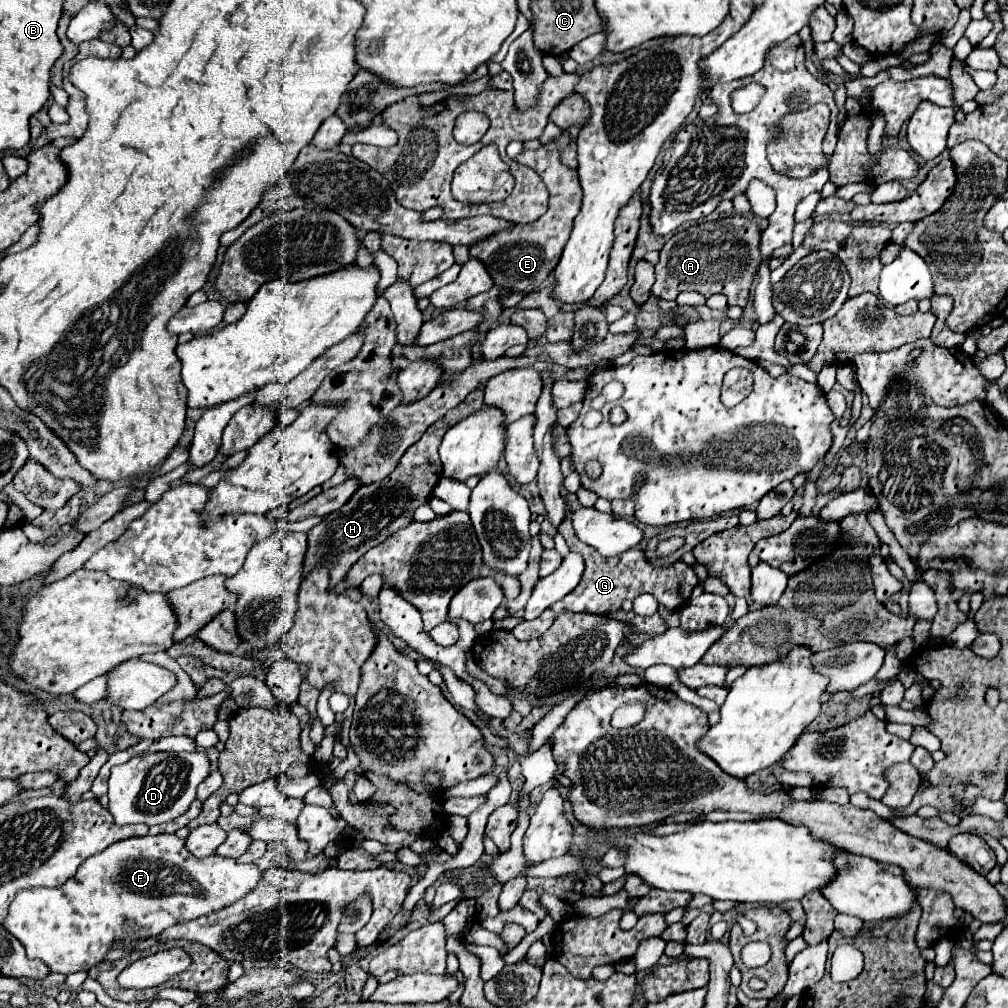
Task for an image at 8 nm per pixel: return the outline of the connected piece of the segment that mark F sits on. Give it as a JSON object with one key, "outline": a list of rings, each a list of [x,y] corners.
{"outline":[[[175,834],[127,838],[87,858],[79,866],[77,874],[63,886],[21,890],[9,906],[3,926],[15,938],[19,938],[29,958],[43,960],[51,972],[71,974],[79,970],[91,970],[93,966],[101,964],[117,942],[137,942],[149,936],[159,936],[165,928],[177,922],[223,910],[225,906],[237,902],[243,894],[249,894],[249,890],[253,890],[253,886],[259,882],[261,870],[255,864],[239,864],[233,858],[219,858],[219,854],[197,858],[185,848],[185,840],[177,838]]]}

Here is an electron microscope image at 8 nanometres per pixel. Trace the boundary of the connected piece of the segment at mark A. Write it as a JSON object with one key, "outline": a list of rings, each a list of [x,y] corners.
{"outline":[[[747,216],[719,218],[715,222],[703,222],[677,232],[661,250],[661,258],[655,266],[657,280],[651,294],[663,300],[675,300],[677,294],[685,290],[695,290],[705,298],[711,294],[725,294],[729,306],[743,308],[749,300],[749,288],[753,284],[757,264],[761,262],[759,236],[761,228],[757,226],[757,220]]]}

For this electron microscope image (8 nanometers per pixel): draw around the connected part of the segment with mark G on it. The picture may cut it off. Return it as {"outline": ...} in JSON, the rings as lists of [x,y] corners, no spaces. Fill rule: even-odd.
{"outline":[[[569,504],[567,506],[567,516],[565,516],[565,522],[561,522],[559,526],[559,534],[567,540],[569,548],[579,552],[583,558],[585,558],[585,572],[583,572],[583,578],[579,582],[579,586],[569,594],[565,596],[563,600],[559,600],[557,604],[552,605],[551,610],[559,612],[559,614],[569,612],[593,612],[593,614],[609,614],[613,610],[619,610],[623,600],[633,600],[635,596],[643,594],[643,592],[649,592],[657,598],[657,602],[661,602],[665,606],[665,610],[669,606],[681,606],[687,602],[691,590],[697,586],[697,574],[693,572],[693,568],[679,568],[679,566],[687,566],[683,560],[677,560],[675,564],[669,564],[669,566],[663,566],[663,568],[657,568],[653,566],[645,554],[635,548],[635,550],[627,550],[625,554],[621,556],[613,556],[613,558],[605,558],[601,554],[597,554],[597,550],[593,550],[591,546],[585,546],[585,542],[581,542],[579,538],[575,538],[573,534],[573,524],[569,522],[569,514],[571,514],[571,508]]]}

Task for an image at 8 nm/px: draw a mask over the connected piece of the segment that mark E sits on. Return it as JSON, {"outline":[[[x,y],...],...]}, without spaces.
{"outline":[[[561,130],[559,138],[551,140],[550,143],[541,146],[539,150],[523,150],[523,154],[517,158],[519,164],[533,168],[545,182],[545,186],[549,190],[547,212],[533,224],[517,224],[509,232],[495,234],[495,236],[487,238],[485,242],[479,242],[477,246],[471,246],[471,256],[485,262],[485,266],[497,286],[505,286],[505,288],[511,288],[513,292],[529,294],[557,266],[557,262],[561,258],[561,250],[569,240],[573,218],[577,216],[577,212],[581,208],[581,186],[579,186],[577,172],[567,168],[561,162],[561,148],[559,147],[566,147],[571,142],[573,142],[573,138],[571,138],[569,130]]]}

